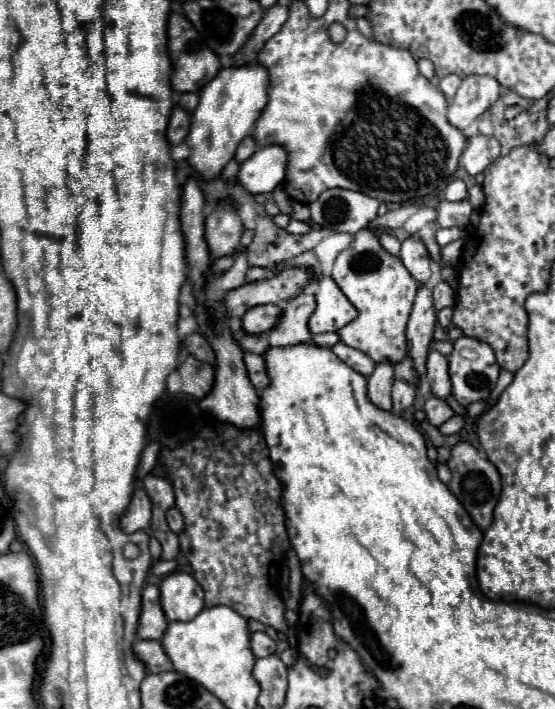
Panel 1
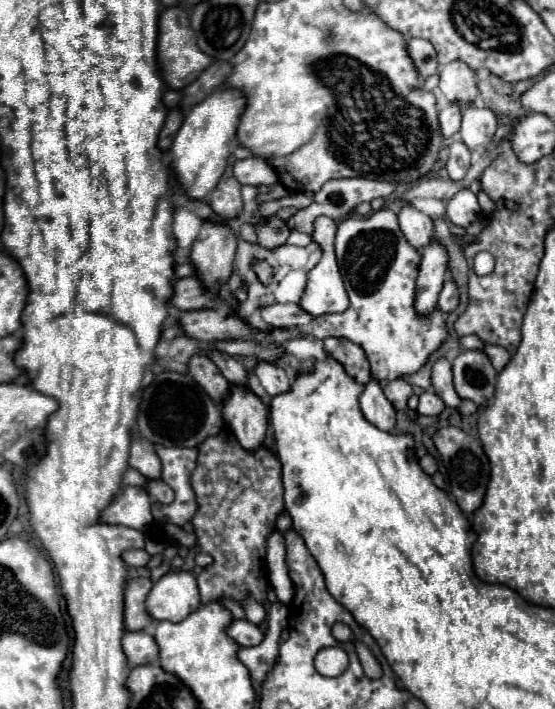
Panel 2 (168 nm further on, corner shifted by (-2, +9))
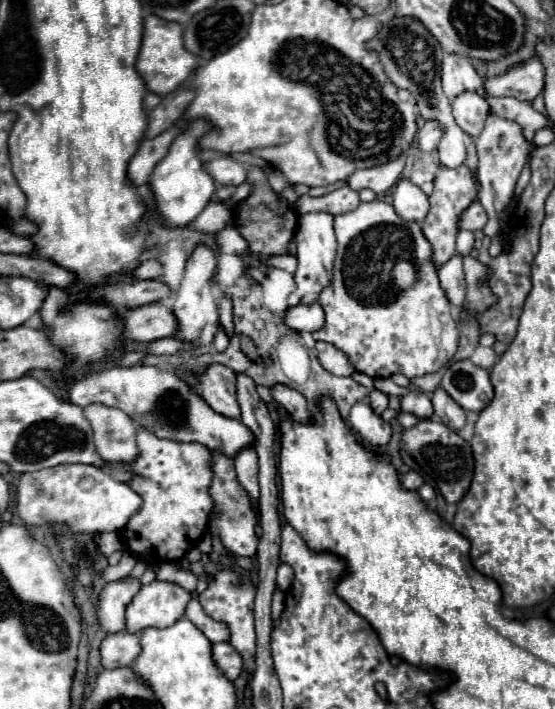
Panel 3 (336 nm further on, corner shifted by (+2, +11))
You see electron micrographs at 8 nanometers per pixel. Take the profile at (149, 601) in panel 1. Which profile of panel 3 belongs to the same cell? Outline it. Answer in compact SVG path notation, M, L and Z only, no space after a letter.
M123 578L117 582L109 582L97 602L97 616L101 628L105 632L123 632L125 630L125 608L139 592L141 582L137 578Z

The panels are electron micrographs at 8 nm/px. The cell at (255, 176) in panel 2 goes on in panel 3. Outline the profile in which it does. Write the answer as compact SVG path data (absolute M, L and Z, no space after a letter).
M229 156L213 158L205 164L205 168L217 184L233 184L233 186L243 184L247 180L247 172L249 172L245 164L229 158Z

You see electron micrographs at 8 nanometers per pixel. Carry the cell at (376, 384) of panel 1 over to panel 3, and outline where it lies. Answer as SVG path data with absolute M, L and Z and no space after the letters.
M357 402L349 412L349 426L357 432L361 442L375 448L387 444L391 438L391 424L369 408L369 402Z

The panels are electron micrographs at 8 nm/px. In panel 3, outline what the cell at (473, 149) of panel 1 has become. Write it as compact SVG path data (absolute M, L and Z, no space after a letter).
M463 92L453 100L453 116L463 132L477 138L485 128L485 116L489 116L489 104L475 92Z

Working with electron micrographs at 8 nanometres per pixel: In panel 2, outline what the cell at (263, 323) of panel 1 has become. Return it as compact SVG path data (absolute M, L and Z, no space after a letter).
M271 304L261 310L261 318L271 326L271 328L297 328L297 326L307 326L313 316L307 314L299 304Z

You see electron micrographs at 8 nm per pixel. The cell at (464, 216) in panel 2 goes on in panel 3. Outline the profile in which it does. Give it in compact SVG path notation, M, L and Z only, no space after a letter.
M473 200L473 204L469 204L469 208L465 208L465 212L461 214L461 220L459 220L459 228L463 230L481 230L485 224L487 224L487 212L485 208L481 208L479 200Z

